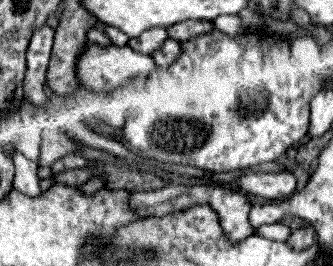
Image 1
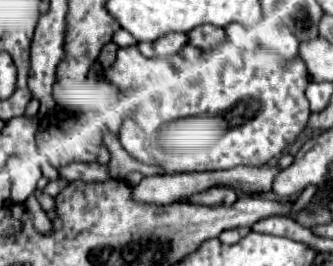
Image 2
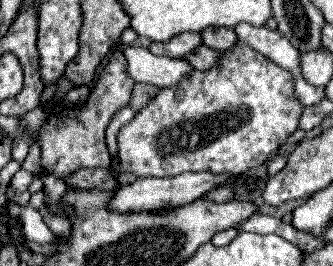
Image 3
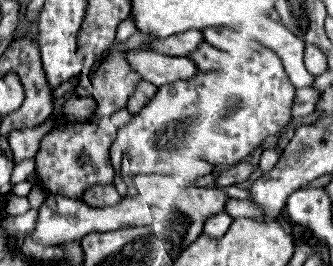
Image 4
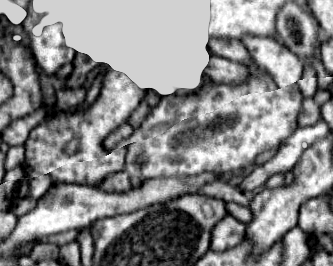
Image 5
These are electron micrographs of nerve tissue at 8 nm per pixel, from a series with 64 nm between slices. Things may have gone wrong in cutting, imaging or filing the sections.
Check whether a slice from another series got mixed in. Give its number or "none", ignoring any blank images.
none

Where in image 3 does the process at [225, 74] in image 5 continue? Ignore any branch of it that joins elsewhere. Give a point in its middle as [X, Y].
[204, 59]

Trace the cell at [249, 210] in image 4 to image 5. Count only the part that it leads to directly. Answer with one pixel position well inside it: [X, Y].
[238, 212]

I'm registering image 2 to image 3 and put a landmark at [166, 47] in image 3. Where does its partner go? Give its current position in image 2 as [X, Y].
[161, 50]

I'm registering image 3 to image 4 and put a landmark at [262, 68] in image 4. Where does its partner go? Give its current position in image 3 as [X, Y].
[264, 81]

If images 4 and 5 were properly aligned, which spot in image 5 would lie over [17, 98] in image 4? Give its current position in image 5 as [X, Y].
[6, 88]

